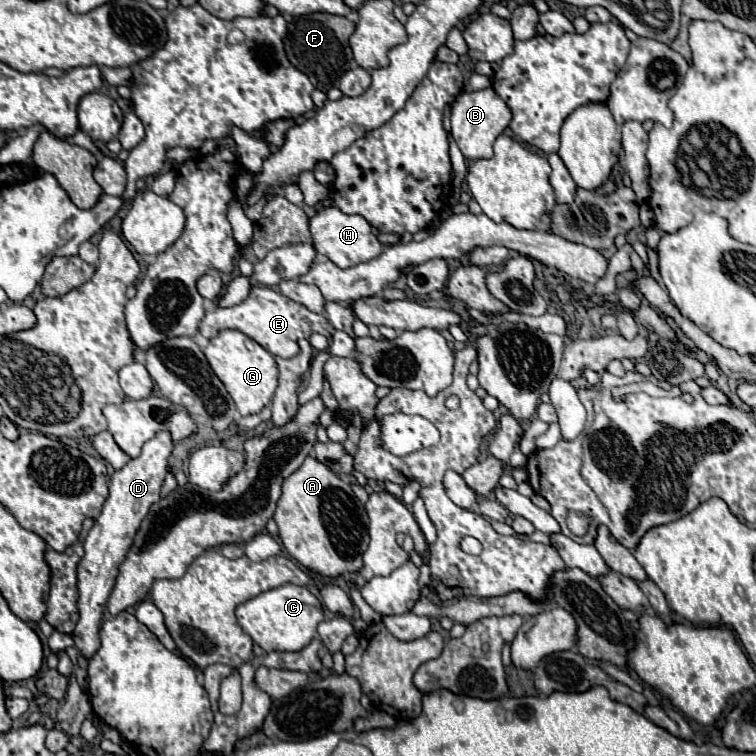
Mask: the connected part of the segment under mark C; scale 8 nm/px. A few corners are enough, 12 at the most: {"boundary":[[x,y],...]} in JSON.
{"boundary":[[288,583],[236,609],[264,651],[300,651],[324,619],[306,587]]}

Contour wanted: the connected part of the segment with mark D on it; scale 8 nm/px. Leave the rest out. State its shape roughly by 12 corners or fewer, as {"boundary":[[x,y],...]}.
{"boundary":[[170,431],[110,477],[78,563],[74,643],[84,657],[118,567],[160,499]]}

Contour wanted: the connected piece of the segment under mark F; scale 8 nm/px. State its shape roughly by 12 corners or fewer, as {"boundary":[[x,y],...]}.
{"boundary":[[286,15],[286,55],[318,89],[330,89],[354,57],[350,19]]}

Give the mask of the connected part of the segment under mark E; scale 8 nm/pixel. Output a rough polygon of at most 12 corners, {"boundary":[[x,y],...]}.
{"boundary":[[264,285],[206,313],[200,333],[242,331],[276,357],[336,331],[324,315]]}

